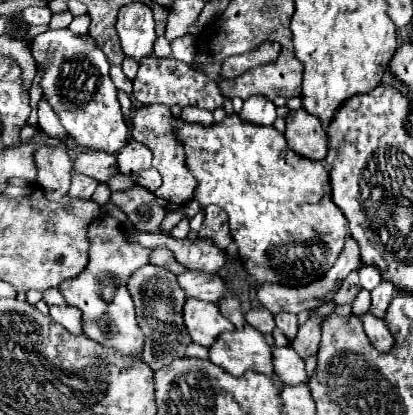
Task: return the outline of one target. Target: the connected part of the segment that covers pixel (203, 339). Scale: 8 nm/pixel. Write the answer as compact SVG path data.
M186 298L184 302L184 324L194 344L210 346L218 334L232 330L232 322L224 318L216 304L204 300Z

